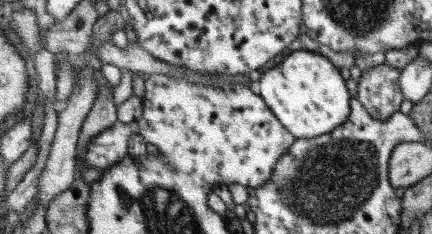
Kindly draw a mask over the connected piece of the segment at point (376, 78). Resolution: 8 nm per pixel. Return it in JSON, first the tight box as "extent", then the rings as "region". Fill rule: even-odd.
{"extent":[356,62,403,121],"region":[[[384,62],[360,72],[356,82],[356,99],[372,120],[385,121],[398,112],[403,100],[398,77],[399,70]]]}

